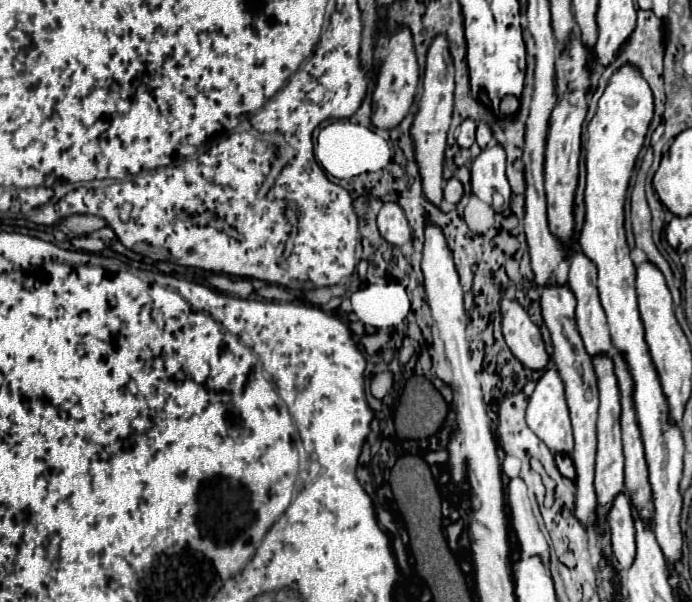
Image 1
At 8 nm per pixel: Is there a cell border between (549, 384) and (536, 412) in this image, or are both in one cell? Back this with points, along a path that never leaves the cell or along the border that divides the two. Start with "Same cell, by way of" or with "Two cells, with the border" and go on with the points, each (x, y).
Same cell, by way of (553, 396)

